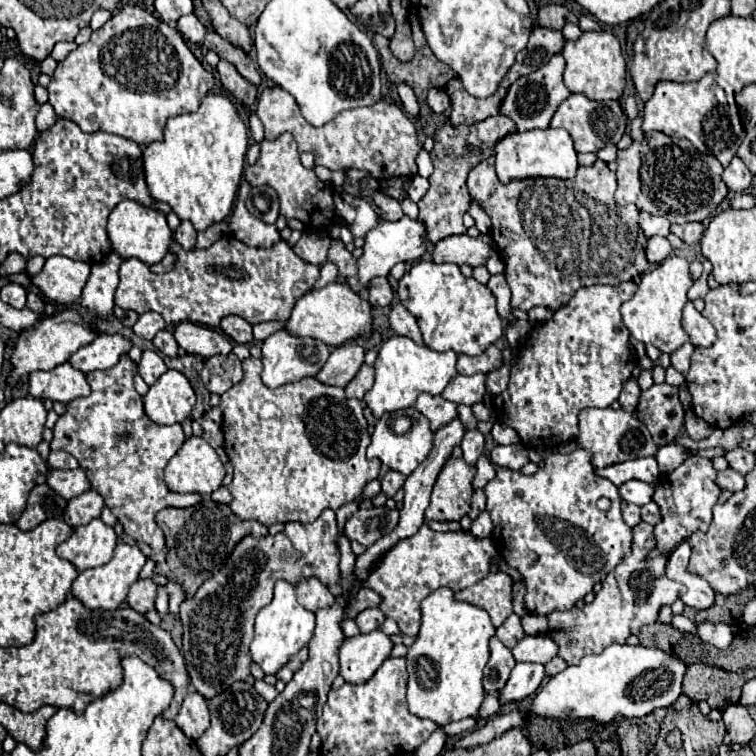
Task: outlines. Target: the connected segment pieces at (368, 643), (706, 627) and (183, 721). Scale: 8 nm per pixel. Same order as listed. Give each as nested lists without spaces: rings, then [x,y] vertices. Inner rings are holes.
[[[381,629],[367,635],[357,635],[345,639],[339,651],[341,675],[349,683],[365,683],[379,669],[379,665],[391,655],[393,643],[391,637]]]
[[[697,623],[697,635],[701,637],[701,641],[711,643],[719,649],[727,649],[729,643],[733,641],[733,627],[727,623]]]
[[[189,691],[175,717],[175,723],[189,739],[199,739],[209,727],[209,711],[205,697],[197,691]]]

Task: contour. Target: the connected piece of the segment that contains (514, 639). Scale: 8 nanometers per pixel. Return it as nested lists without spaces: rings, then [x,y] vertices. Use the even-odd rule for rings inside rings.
[[[513,613],[499,629],[497,629],[497,637],[501,639],[501,643],[509,649],[513,649],[523,637],[525,637],[525,631],[521,627],[521,619]]]

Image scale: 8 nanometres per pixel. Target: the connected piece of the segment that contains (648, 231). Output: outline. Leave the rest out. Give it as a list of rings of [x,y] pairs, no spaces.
[[[645,211],[639,213],[639,227],[643,229],[643,233],[647,237],[653,237],[653,235],[667,237],[669,235],[669,221],[665,217],[651,215],[651,213],[645,213]]]

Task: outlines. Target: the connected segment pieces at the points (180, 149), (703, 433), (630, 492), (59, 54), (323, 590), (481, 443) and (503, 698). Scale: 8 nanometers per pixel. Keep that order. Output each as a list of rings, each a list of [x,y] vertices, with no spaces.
[[[207,95],[195,113],[171,117],[165,125],[163,141],[147,145],[143,151],[151,197],[169,203],[179,219],[187,219],[197,231],[205,231],[209,225],[223,221],[233,209],[245,169],[247,145],[247,127],[229,97]]]
[[[691,409],[685,413],[685,427],[687,427],[687,435],[695,441],[706,439],[713,432],[713,427],[703,419],[699,419]]]
[[[633,479],[633,481],[627,481],[627,483],[623,483],[623,485],[619,487],[619,495],[621,495],[625,501],[635,503],[635,505],[641,507],[641,505],[645,505],[645,503],[651,501],[651,495],[653,495],[655,487],[657,487],[657,481],[645,483],[645,481]]]
[[[71,41],[71,43],[57,43],[57,45],[53,47],[53,51],[51,51],[51,57],[53,57],[55,61],[63,61],[73,49],[77,49],[77,43],[75,43],[75,41]]]
[[[305,577],[305,579],[301,579],[301,581],[295,585],[295,589],[297,589],[297,599],[299,599],[299,603],[301,603],[305,609],[309,609],[309,611],[317,611],[317,609],[321,609],[321,607],[329,607],[329,605],[335,601],[335,597],[331,595],[329,587],[327,587],[325,583],[321,583],[319,579],[315,579],[315,577]]]
[[[469,429],[461,441],[461,449],[463,449],[463,459],[471,465],[477,463],[477,459],[481,457],[481,453],[485,451],[485,437],[479,429]]]
[[[517,663],[515,669],[511,671],[507,685],[499,691],[497,699],[501,705],[513,703],[513,701],[523,701],[525,697],[533,695],[539,689],[543,679],[545,679],[543,665],[539,665],[539,663]]]

